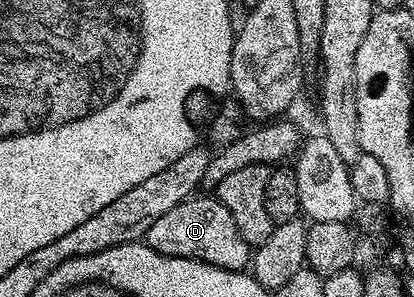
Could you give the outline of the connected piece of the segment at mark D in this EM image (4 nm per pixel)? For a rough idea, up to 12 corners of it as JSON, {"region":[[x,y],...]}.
{"region":[[215,196],[151,225],[162,255],[247,270],[250,246]]}

